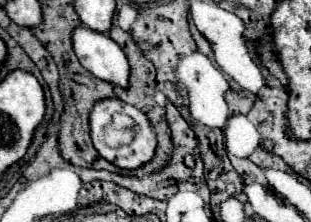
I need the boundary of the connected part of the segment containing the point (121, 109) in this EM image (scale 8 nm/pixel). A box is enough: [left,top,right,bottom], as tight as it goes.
[90,99,156,169]

